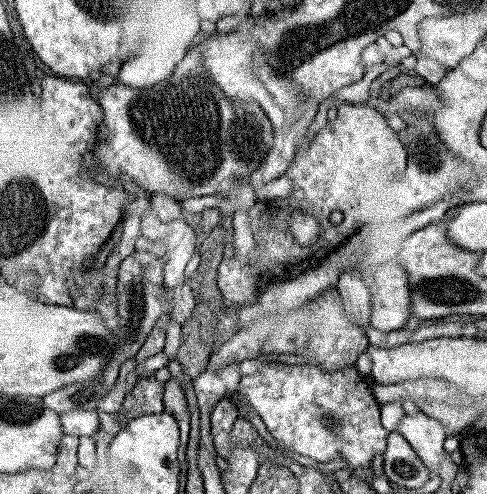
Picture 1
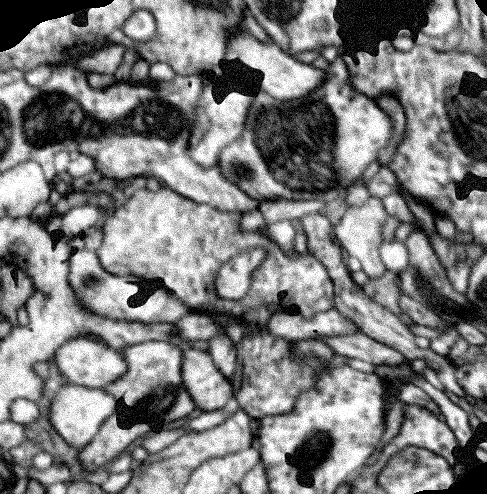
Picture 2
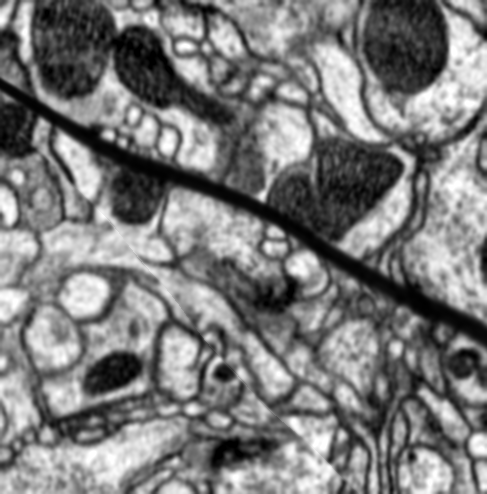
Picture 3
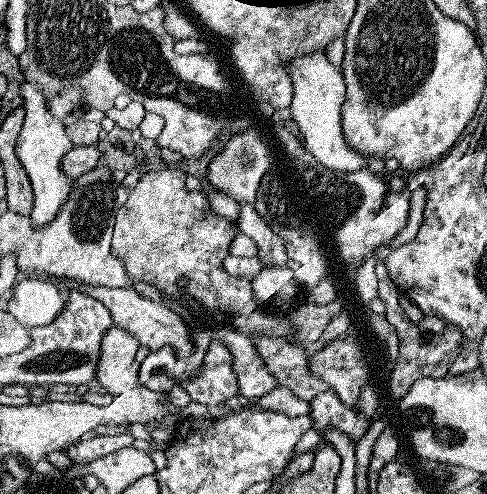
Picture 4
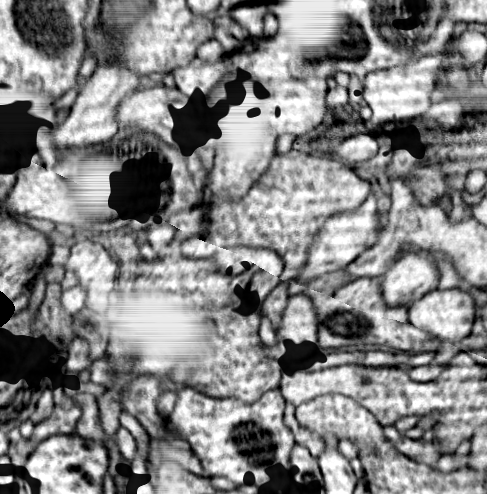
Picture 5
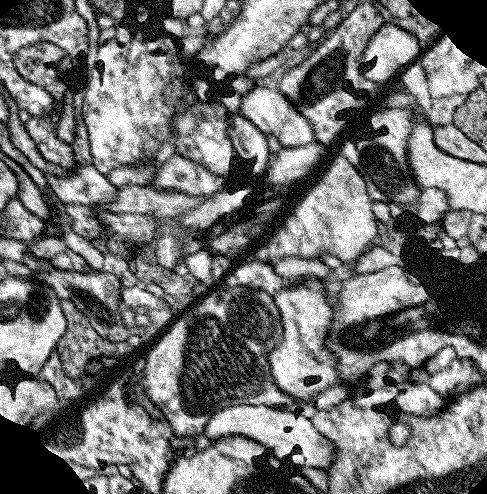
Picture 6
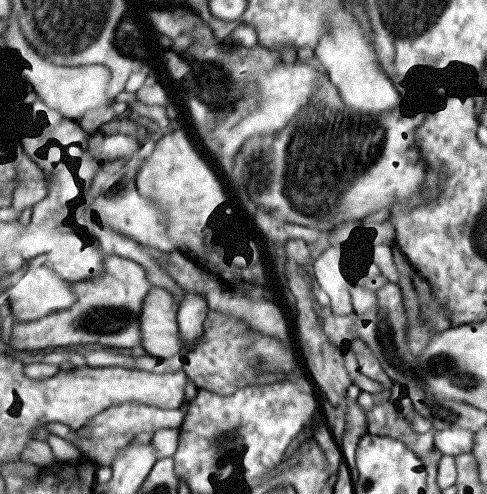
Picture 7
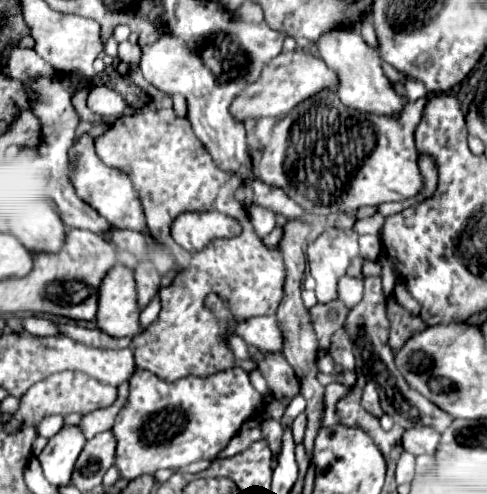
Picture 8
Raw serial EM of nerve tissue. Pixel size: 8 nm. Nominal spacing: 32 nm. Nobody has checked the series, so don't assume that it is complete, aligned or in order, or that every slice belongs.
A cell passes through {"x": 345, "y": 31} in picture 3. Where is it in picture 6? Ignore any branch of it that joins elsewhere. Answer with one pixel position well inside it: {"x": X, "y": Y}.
{"x": 318, "y": 477}

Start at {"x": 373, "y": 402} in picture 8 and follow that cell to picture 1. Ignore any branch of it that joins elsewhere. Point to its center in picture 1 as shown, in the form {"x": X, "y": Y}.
{"x": 128, "y": 376}

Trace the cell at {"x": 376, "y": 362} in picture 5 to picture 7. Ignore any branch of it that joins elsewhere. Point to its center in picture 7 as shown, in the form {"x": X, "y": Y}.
{"x": 102, "y": 358}

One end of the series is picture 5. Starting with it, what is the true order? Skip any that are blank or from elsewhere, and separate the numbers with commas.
5, 8, 2, 7, 1, 6, 4, 3

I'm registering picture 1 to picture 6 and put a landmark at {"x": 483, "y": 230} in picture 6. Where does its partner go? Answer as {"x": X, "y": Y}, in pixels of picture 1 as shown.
{"x": 446, "y": 47}

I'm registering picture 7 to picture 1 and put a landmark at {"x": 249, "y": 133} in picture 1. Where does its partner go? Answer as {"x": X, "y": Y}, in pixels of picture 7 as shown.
{"x": 255, "y": 165}

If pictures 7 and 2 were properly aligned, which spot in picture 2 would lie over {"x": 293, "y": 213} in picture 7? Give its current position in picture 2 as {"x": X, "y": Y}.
{"x": 296, "y": 193}

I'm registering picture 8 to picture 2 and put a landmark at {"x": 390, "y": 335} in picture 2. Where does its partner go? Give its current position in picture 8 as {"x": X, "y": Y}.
{"x": 300, "y": 360}

